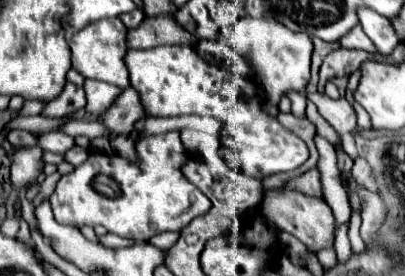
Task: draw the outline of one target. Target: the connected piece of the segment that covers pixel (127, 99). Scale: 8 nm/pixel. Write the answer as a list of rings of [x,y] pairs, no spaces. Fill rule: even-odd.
[[[130,87],[126,91],[122,91],[116,101],[102,113],[98,115],[94,121],[102,123],[108,129],[108,135],[104,137],[96,137],[90,141],[90,147],[94,151],[100,153],[112,153],[112,141],[118,135],[130,135],[130,131],[134,129],[134,123],[144,117],[138,93]]]

